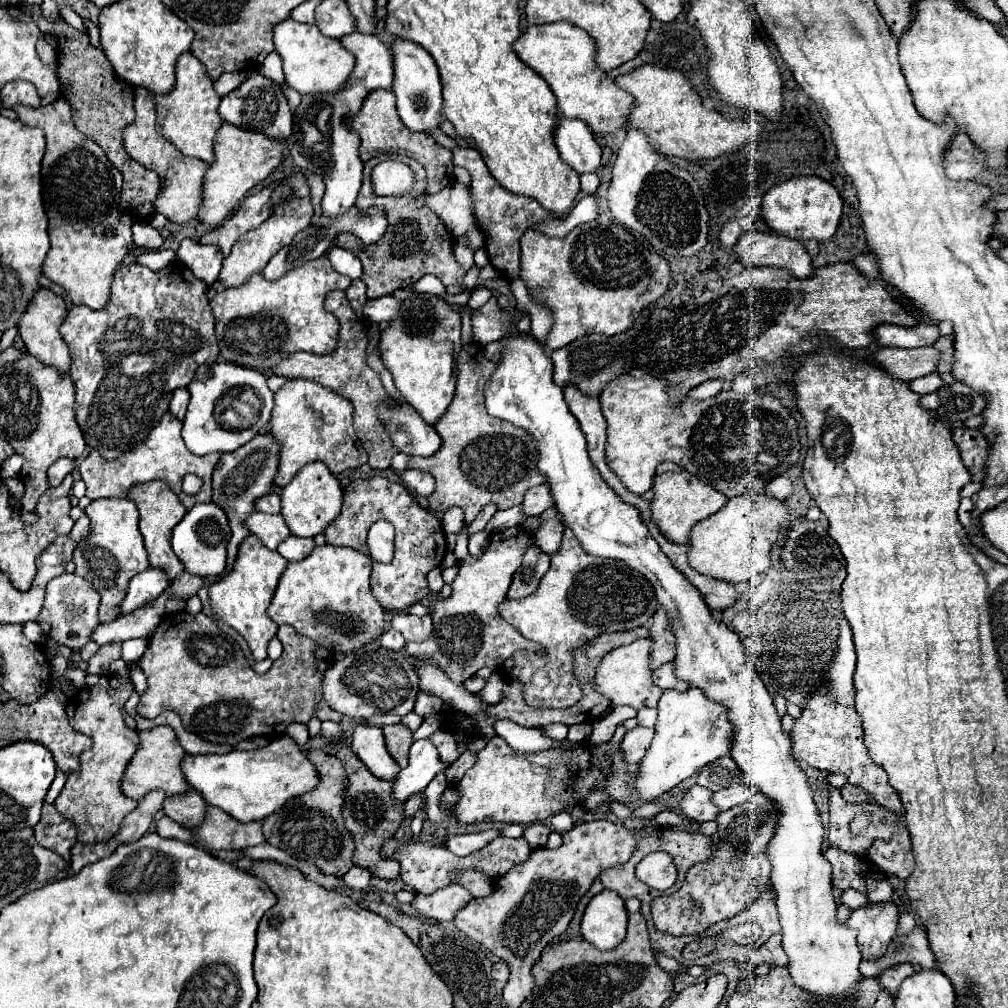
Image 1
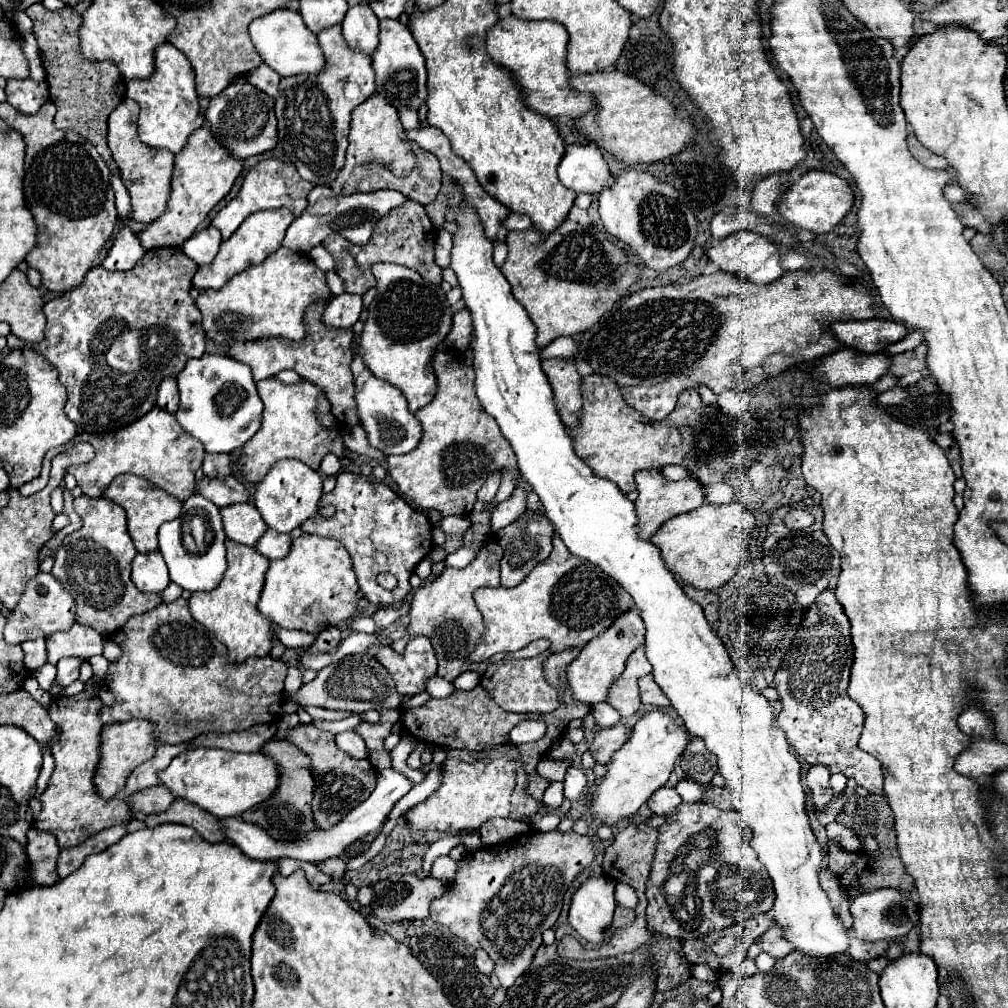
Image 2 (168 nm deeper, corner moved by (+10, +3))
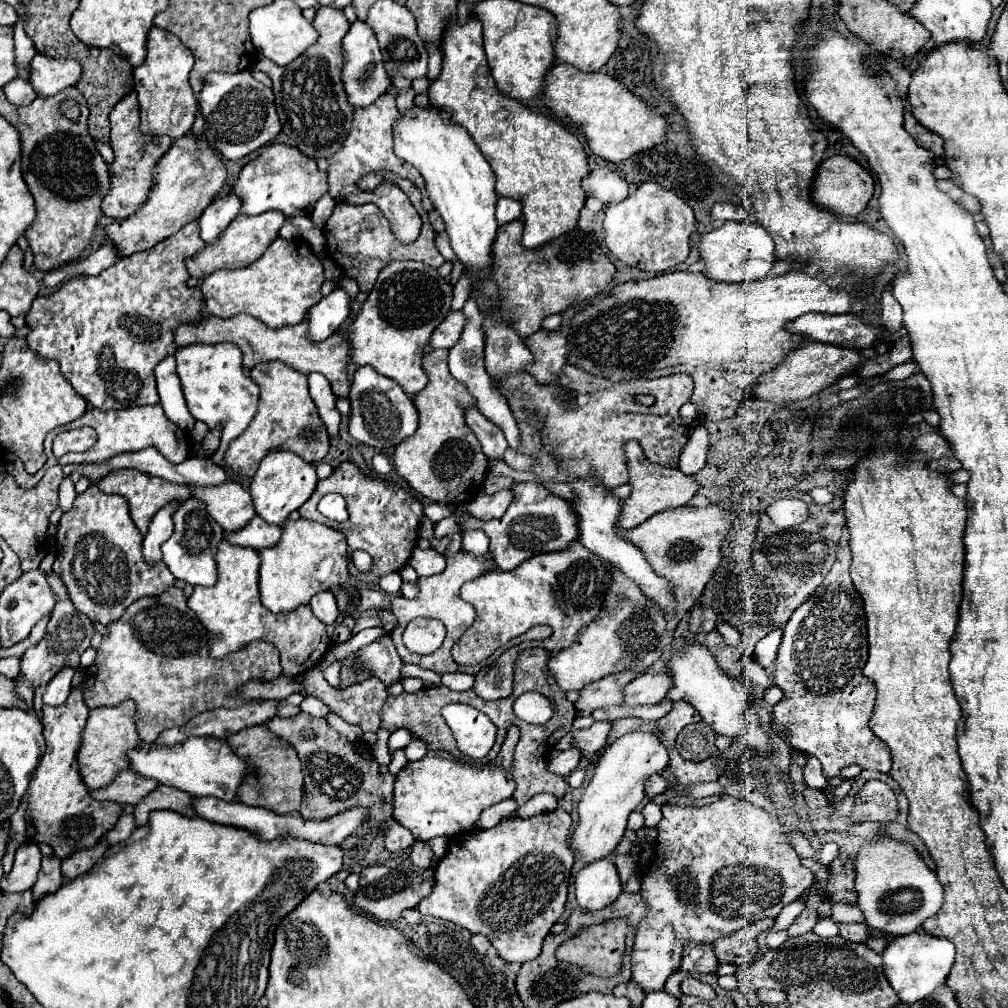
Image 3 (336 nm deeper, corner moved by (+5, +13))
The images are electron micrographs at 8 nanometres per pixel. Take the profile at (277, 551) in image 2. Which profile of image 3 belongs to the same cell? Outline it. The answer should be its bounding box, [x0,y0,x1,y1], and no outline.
[222,515,280,549]

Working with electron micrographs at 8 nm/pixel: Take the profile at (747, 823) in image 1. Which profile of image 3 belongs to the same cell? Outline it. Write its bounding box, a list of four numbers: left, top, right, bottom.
[632,795,812,993]

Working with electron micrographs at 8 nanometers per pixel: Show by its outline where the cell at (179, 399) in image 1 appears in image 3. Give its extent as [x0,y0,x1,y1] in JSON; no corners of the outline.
[154,355,194,431]

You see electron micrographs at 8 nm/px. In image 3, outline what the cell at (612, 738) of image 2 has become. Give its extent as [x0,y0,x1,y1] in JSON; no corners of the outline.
[572,721,610,753]

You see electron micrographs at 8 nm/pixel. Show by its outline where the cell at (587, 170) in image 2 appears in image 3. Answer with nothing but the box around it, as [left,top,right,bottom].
[582,167,628,205]

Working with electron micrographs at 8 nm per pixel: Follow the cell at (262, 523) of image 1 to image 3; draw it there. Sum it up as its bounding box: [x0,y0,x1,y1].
[188,481,254,531]

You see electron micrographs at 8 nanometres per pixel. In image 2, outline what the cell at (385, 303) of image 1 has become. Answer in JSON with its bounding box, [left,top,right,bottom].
[323,293,363,327]

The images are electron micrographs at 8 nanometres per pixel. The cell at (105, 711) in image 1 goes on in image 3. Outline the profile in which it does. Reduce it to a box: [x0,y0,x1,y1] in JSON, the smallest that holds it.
[26,689,122,859]

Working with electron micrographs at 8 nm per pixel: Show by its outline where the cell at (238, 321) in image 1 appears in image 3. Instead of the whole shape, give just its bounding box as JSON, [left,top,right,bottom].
[200,239,324,327]

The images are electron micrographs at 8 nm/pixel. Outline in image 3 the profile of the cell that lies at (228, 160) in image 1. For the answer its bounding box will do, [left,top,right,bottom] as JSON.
[106,135,226,257]

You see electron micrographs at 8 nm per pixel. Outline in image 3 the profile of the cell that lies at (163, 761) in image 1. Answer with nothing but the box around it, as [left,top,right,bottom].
[76,701,140,789]

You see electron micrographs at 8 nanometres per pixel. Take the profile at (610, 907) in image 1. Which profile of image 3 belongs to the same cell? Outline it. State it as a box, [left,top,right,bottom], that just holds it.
[576,859,622,911]

